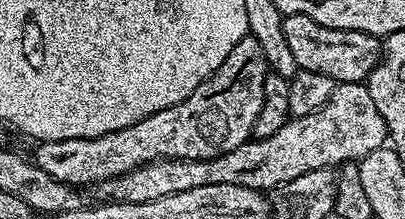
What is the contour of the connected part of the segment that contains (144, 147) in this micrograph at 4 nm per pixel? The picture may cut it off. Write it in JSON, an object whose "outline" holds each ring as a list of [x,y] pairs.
{"outline":[[[248,33],[233,45],[229,57],[185,101],[161,109],[125,129],[88,139],[39,141],[34,144],[33,162],[49,177],[76,189],[121,177],[158,159],[212,159],[237,149],[252,138],[251,130],[261,113],[263,86],[269,73],[261,45]]]}

